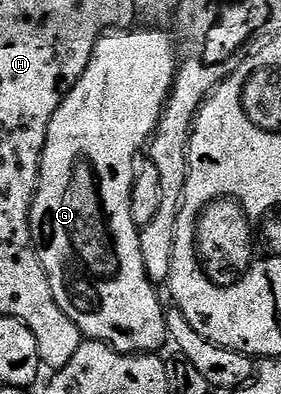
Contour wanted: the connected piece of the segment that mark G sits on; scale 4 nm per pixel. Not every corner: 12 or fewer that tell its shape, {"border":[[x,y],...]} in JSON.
{"border":[[156,28],[101,36],[48,127],[28,215],[89,341],[156,354],[130,218],[172,92]]}

